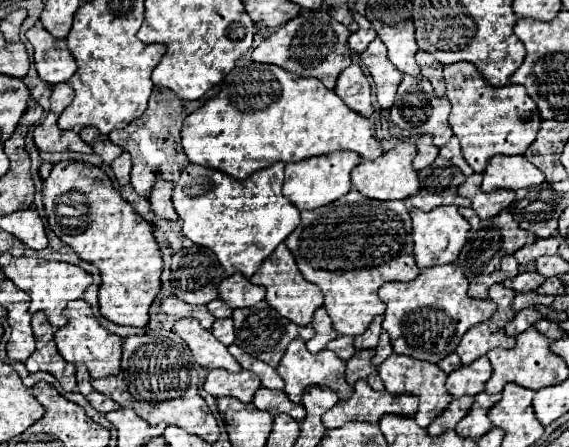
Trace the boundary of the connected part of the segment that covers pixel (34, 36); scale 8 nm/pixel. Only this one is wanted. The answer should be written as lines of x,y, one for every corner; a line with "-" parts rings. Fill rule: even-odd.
42,23
26,31
26,39
34,45
34,63
42,81
54,85
68,81
76,73
76,61
64,39
52,37

